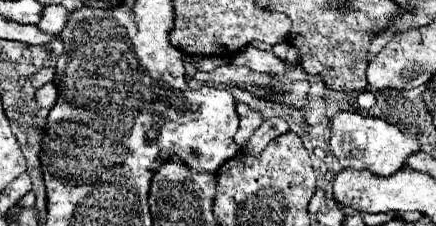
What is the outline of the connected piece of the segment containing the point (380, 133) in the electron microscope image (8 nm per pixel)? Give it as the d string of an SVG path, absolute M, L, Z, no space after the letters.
M342 110L330 118L330 150L344 168L370 170L378 176L390 176L406 166L406 156L418 150L418 142L402 134L396 126L376 116L362 116L358 112Z

